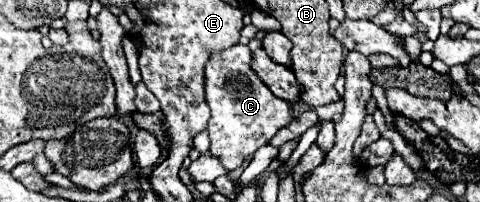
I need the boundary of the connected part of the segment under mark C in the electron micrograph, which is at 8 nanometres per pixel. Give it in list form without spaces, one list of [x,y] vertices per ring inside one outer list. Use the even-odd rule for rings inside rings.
[[[233,46],[221,52],[211,52],[205,64],[205,102],[211,108],[207,132],[211,138],[211,154],[221,160],[227,170],[239,168],[247,156],[267,144],[279,128],[287,126],[291,118],[289,102],[279,100],[259,80],[251,68],[251,50],[247,46]]]

